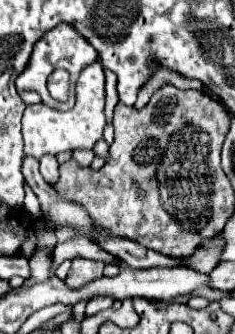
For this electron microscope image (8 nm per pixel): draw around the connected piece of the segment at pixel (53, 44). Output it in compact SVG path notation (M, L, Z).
M59 24L57 28L53 28L51 32L45 34L45 38L41 38L35 48L33 48L33 56L29 58L29 64L25 68L25 72L17 78L17 90L37 90L41 94L41 100L51 106L51 108L57 108L57 110L69 110L73 108L75 104L75 90L69 90L69 98L67 102L57 102L55 98L51 98L49 90L47 90L47 78L53 70L57 68L63 68L69 72L69 78L75 86L75 80L77 76L81 74L81 70L89 64L97 62L97 52L95 48L87 42L87 40L81 40L81 36L77 36L77 32L73 32L73 28L69 28L67 24Z

